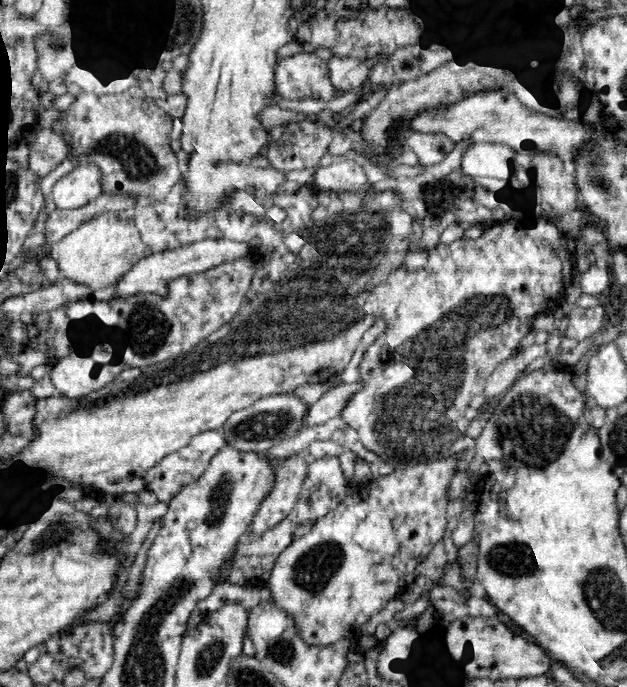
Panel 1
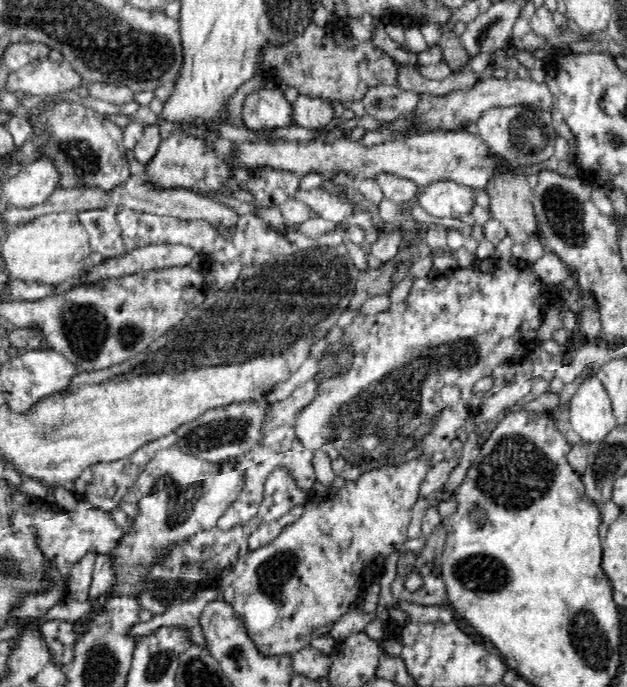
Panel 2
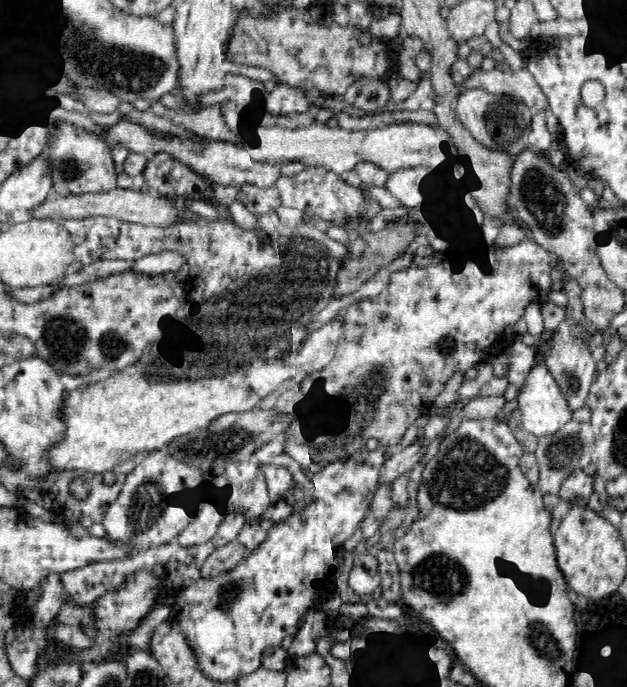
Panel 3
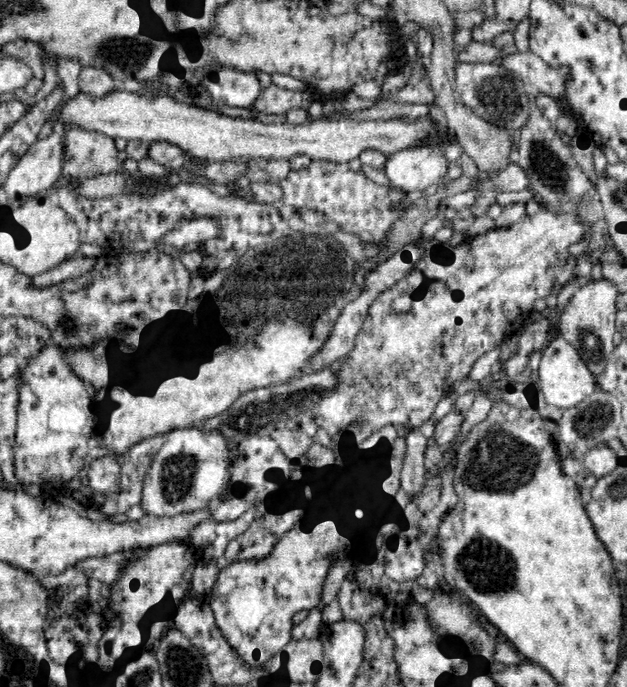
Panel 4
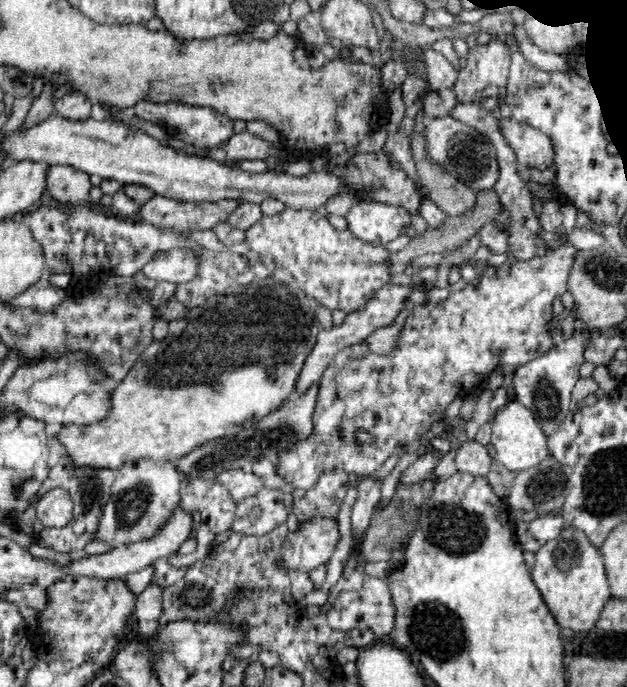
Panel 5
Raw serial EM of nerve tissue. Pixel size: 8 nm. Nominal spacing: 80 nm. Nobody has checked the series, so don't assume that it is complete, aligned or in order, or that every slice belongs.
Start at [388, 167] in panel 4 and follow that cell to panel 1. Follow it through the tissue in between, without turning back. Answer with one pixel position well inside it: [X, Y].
[481, 160]

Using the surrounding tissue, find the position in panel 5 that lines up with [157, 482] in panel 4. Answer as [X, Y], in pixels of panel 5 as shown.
[103, 518]

